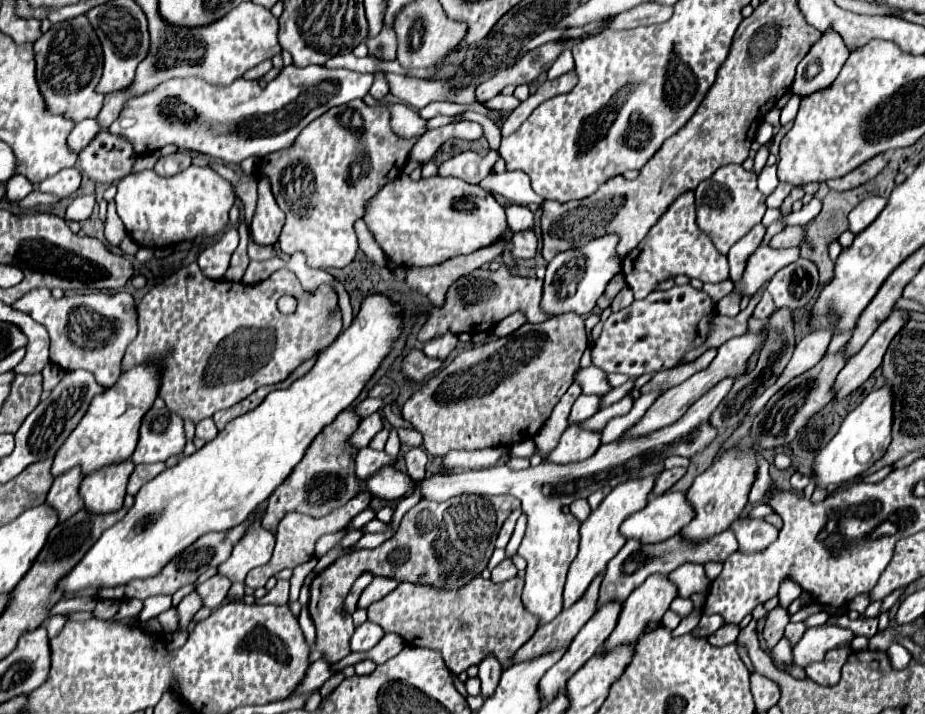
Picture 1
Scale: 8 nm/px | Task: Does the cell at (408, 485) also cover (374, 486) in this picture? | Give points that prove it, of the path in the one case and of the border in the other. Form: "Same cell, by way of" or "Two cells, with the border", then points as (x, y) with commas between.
Same cell, by way of (391, 485)

